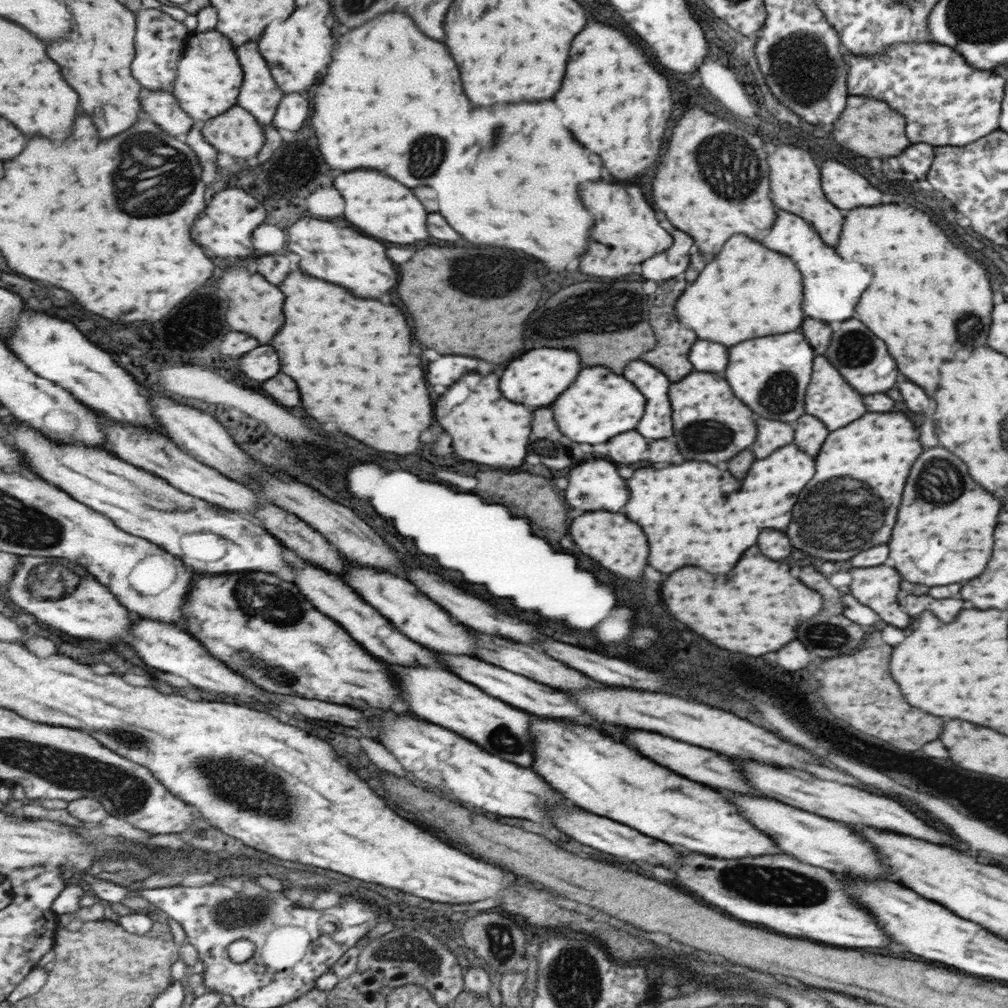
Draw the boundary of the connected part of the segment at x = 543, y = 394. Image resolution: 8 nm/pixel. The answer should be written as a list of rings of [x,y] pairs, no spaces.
[[[537,348],[537,350],[529,350],[527,354],[507,364],[503,376],[499,378],[499,390],[503,398],[511,402],[539,408],[551,404],[575,380],[579,370],[581,366],[575,352],[567,352],[559,348]]]

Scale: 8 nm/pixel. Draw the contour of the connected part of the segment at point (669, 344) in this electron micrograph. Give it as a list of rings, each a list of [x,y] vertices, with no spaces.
[[[667,280],[667,282],[661,282],[657,286],[657,290],[653,292],[653,332],[657,332],[657,348],[653,348],[651,352],[645,352],[645,356],[641,356],[641,360],[645,360],[647,364],[653,364],[653,368],[661,368],[661,372],[665,372],[667,380],[669,382],[677,382],[681,380],[683,376],[687,376],[693,368],[687,360],[687,352],[691,348],[691,344],[695,342],[695,334],[693,330],[685,328],[685,324],[681,324],[677,320],[677,310],[675,310],[675,300],[679,298],[679,294],[685,290],[687,282],[683,280]]]

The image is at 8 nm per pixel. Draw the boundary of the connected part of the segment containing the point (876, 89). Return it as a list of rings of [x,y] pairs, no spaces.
[[[893,44],[883,56],[845,54],[849,66],[847,90],[853,96],[885,100],[889,110],[897,108],[905,116],[905,136],[913,144],[923,142],[933,148],[967,146],[999,130],[1001,102],[1007,80],[993,72],[973,70],[965,58],[941,44]]]

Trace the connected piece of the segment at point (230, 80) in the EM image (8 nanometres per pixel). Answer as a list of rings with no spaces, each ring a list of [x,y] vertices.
[[[213,30],[197,34],[189,40],[189,48],[181,58],[179,80],[175,88],[175,96],[179,98],[181,106],[195,118],[195,120],[211,120],[223,116],[229,108],[237,106],[237,98],[243,86],[245,68],[241,66],[239,52],[229,40],[229,36]]]

